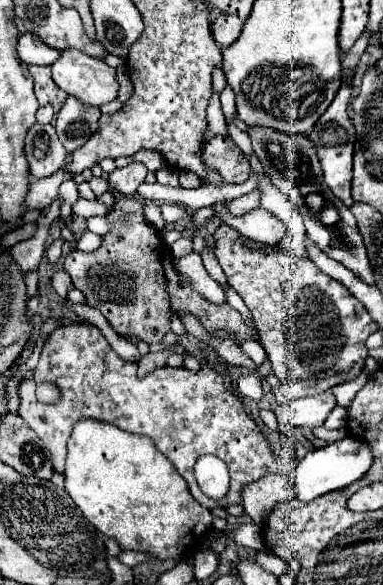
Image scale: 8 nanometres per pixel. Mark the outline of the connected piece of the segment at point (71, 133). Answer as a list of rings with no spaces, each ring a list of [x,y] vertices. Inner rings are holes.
[[[68,96],[62,110],[56,116],[56,132],[68,154],[82,148],[84,142],[98,130],[100,110],[78,102],[78,98]]]

